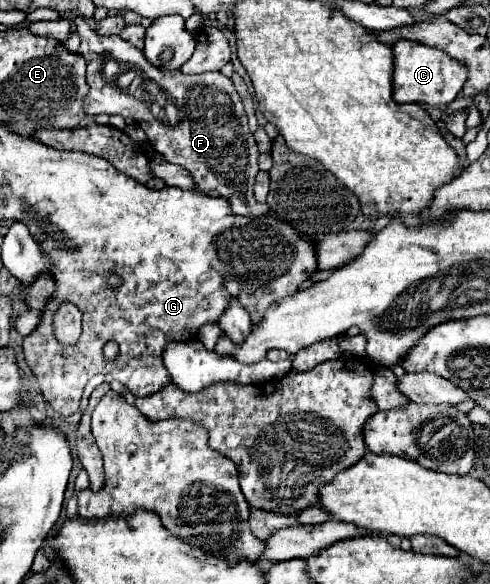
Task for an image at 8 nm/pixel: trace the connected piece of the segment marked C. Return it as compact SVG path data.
M399 40L393 44L393 100L397 104L451 104L455 96L461 92L465 80L467 68L461 62L447 56L443 50L411 40Z

